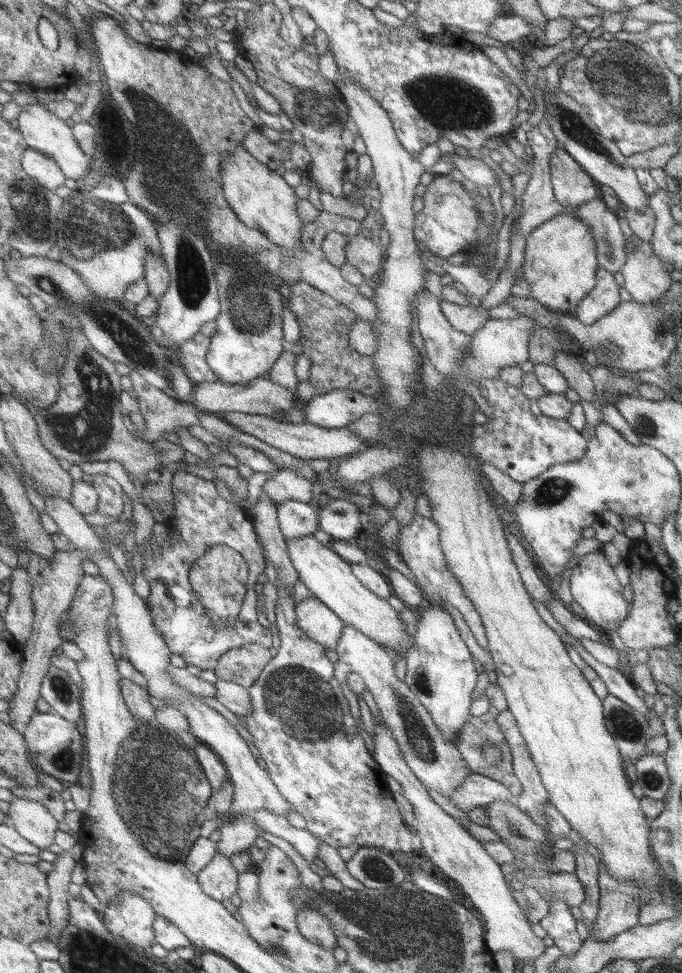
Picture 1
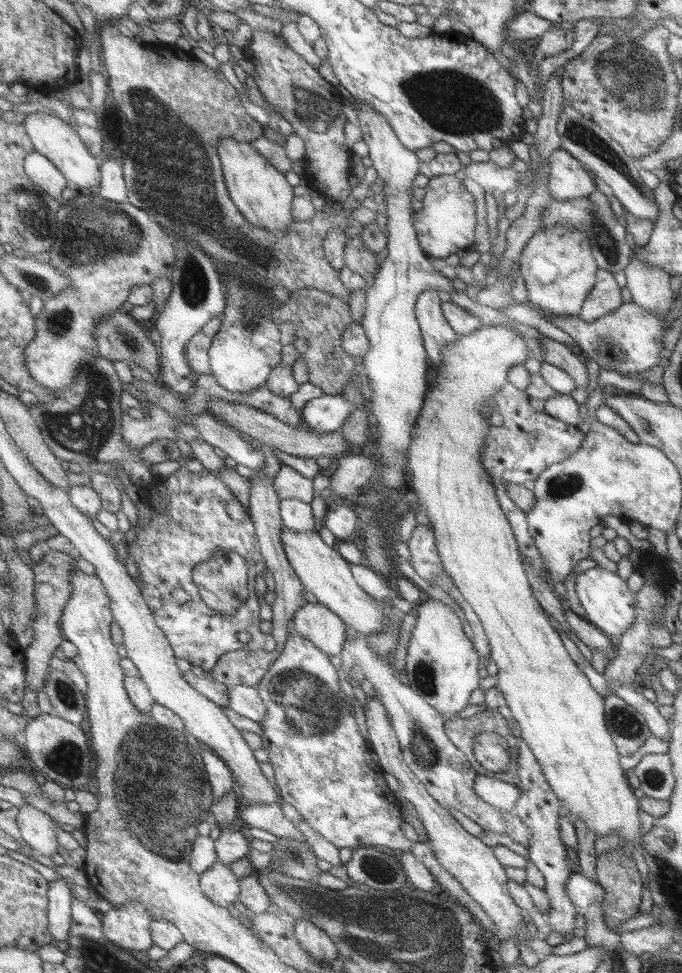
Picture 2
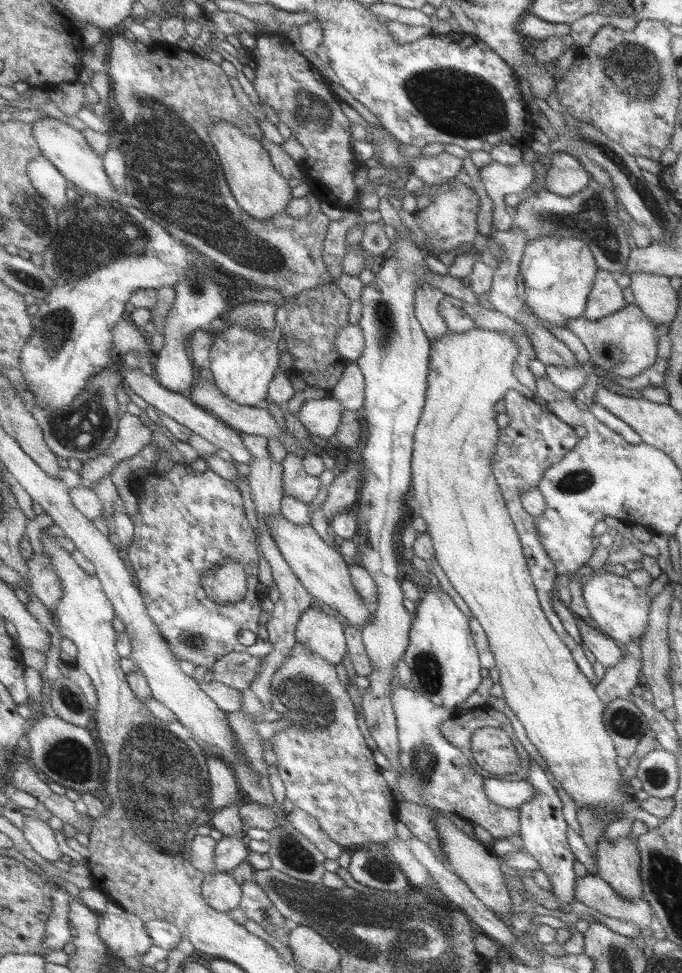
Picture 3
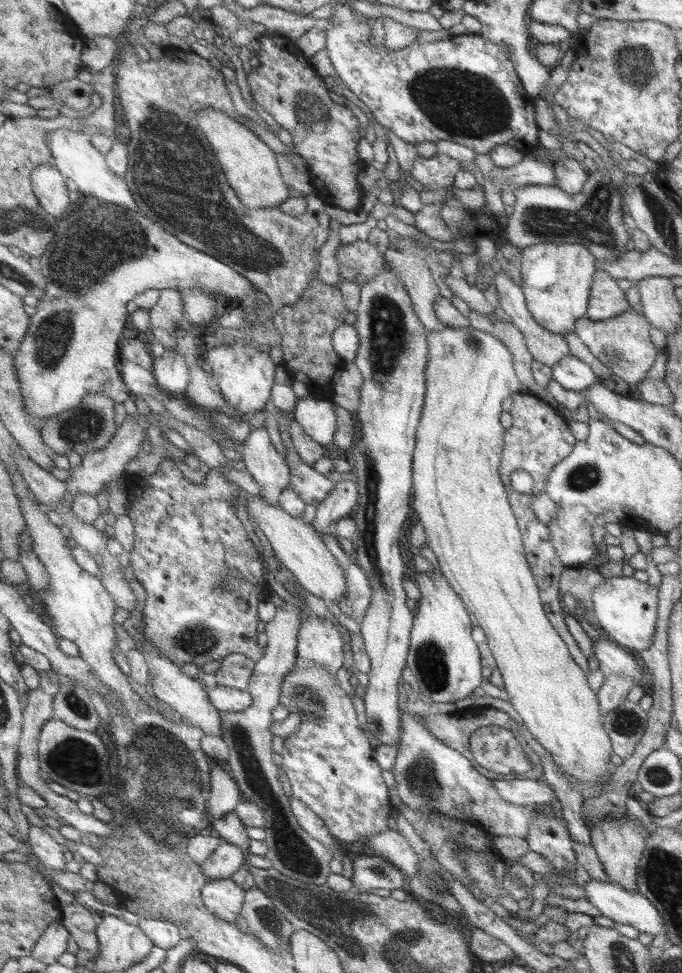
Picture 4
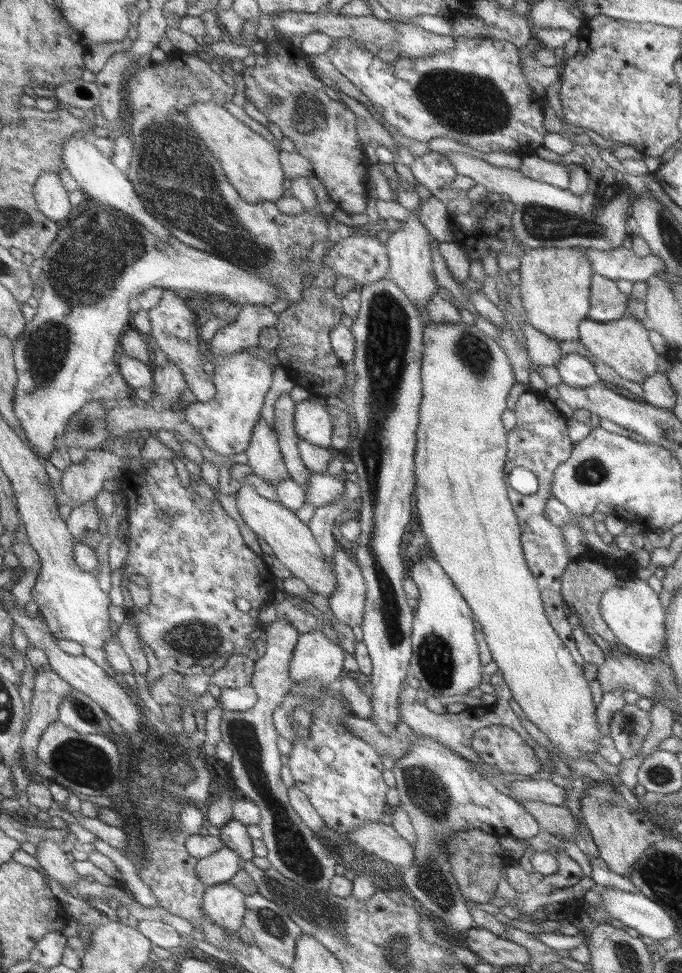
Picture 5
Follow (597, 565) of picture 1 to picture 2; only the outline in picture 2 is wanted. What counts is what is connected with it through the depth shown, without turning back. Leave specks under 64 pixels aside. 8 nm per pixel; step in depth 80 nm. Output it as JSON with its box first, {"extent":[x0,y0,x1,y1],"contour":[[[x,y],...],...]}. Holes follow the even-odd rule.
{"extent":[575,564,636,642],"contour":[[[597,564],[586,571],[579,571],[575,579],[575,592],[585,611],[583,618],[614,642],[633,624],[636,603],[634,592],[629,591],[627,583],[617,573],[602,569]]]}

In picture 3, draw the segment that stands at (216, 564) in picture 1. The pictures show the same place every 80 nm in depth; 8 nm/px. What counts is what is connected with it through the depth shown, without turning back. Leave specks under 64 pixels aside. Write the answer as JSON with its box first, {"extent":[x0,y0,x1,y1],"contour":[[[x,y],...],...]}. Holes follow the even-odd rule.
{"extent":[204,558,248,605],"contour":[[[228,558],[204,574],[204,589],[220,605],[243,601],[248,591],[248,574],[240,562]]]}

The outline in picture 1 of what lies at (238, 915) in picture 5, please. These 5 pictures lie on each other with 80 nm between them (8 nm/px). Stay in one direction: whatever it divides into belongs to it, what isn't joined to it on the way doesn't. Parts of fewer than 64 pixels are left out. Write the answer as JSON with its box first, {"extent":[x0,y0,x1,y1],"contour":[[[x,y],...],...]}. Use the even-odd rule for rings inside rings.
{"extent":[197,852,240,902],"contour":[[[220,852],[201,873],[197,873],[205,894],[219,902],[238,895],[240,875],[237,868]]]}

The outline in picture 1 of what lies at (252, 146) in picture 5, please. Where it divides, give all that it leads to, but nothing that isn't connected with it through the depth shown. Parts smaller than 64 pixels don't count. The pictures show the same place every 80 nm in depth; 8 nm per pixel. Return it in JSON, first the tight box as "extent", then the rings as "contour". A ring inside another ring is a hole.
{"extent":[222,148,304,249],"contour":[[[235,148],[225,155],[226,159],[222,162],[222,185],[227,204],[233,207],[247,226],[262,230],[284,249],[298,249],[302,241],[304,222],[298,210],[297,204],[300,200],[295,194],[295,188],[289,186],[281,174],[277,174],[249,151],[237,151]]]}

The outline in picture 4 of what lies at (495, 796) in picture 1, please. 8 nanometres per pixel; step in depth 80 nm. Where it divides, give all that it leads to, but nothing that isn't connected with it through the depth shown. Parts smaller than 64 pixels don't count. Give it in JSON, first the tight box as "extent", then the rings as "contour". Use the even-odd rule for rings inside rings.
{"extent":[496,779,556,808],"contour":[[[538,779],[496,780],[499,794],[513,804],[532,808],[534,805],[548,804],[556,800],[555,793],[545,782]]]}

